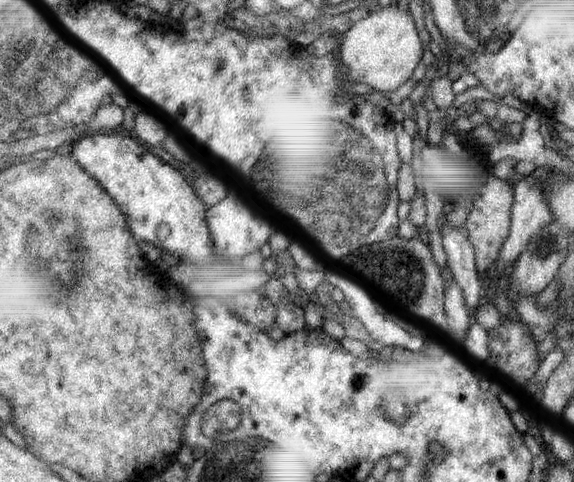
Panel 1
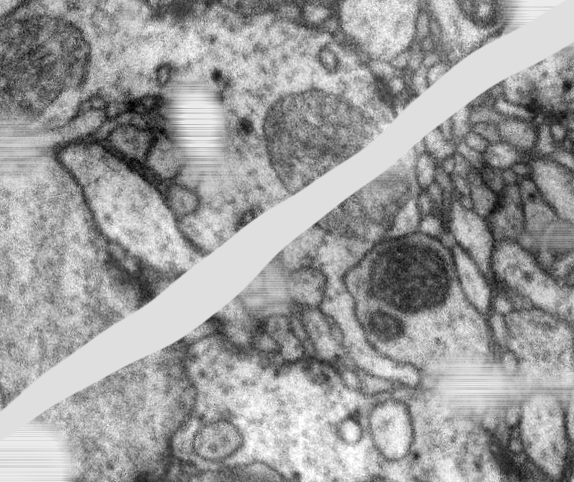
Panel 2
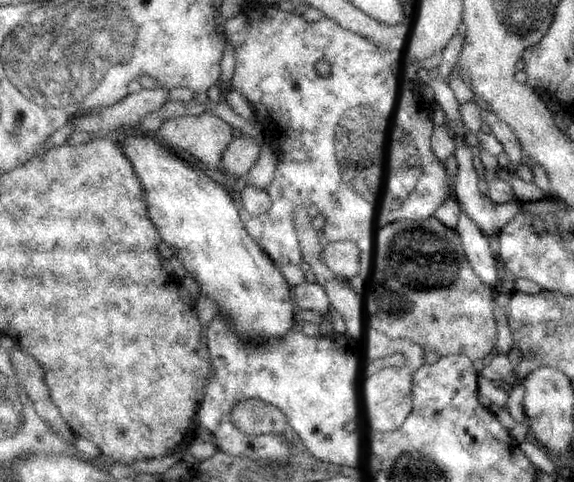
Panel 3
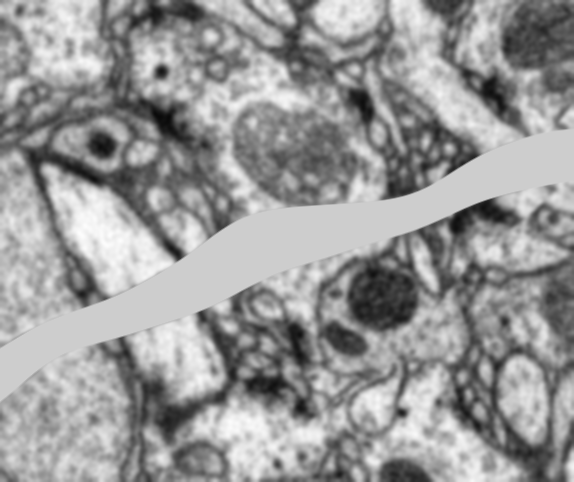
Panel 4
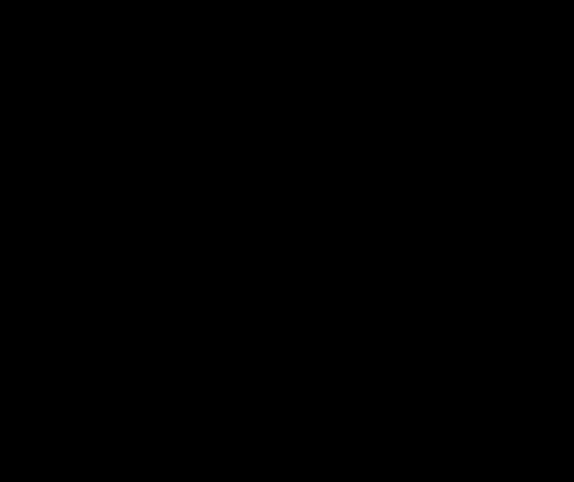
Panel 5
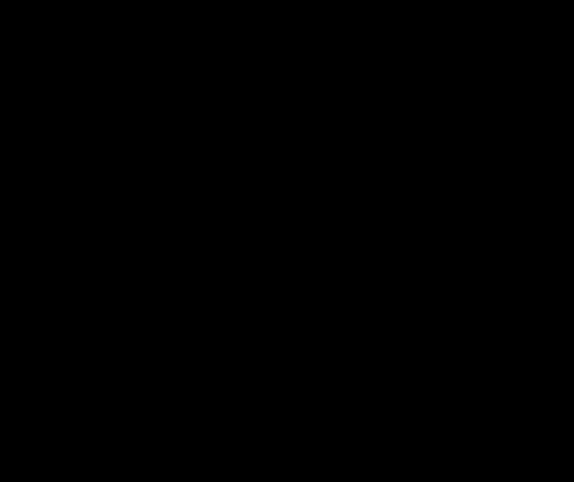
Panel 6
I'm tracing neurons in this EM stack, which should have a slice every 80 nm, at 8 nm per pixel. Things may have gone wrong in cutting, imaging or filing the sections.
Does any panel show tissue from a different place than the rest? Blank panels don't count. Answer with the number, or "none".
none

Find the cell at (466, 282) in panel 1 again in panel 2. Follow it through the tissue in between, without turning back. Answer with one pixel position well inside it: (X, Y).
(473, 233)

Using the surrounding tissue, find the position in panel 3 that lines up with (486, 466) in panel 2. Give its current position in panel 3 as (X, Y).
(488, 447)

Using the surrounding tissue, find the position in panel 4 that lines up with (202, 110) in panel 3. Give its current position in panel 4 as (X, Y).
(96, 116)

